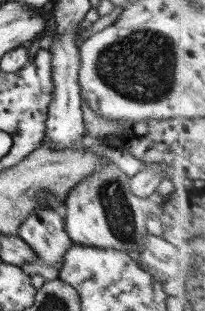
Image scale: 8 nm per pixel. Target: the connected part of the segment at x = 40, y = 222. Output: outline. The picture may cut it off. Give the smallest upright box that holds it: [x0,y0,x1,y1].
[17,206,72,268]

